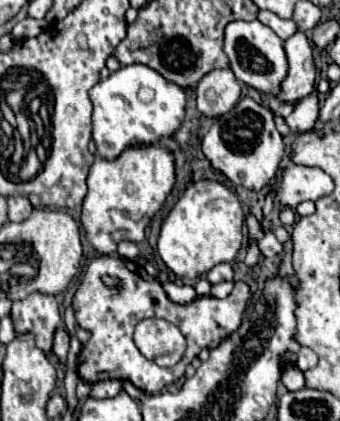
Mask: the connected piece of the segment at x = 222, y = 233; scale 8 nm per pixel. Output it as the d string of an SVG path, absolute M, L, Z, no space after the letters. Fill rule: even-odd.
M200 180L184 190L166 216L158 238L158 254L176 278L198 280L216 264L236 258L242 246L242 224L244 212L238 196L222 182Z

